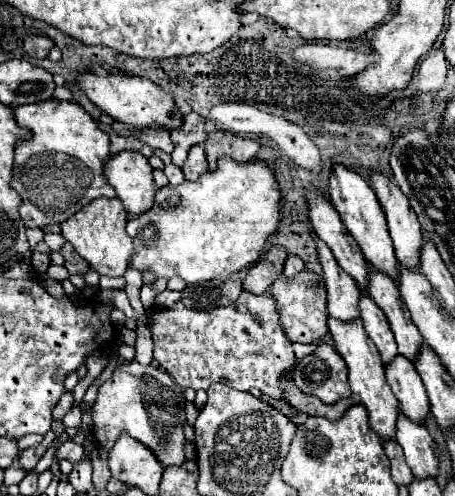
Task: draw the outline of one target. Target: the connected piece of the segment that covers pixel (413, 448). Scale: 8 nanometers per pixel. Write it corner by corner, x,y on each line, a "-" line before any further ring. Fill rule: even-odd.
399,412
395,440
401,444
405,460
415,476
437,476
437,448
421,422
411,422
403,412

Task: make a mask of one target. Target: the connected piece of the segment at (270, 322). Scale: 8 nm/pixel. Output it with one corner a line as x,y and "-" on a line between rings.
243,290
241,296
235,300
235,304
221,306
211,312
195,312
195,310
185,308
181,302
177,302
173,310
165,310
165,308
157,310
155,308
153,312
155,312
153,314
153,330
151,330
153,342
155,342
153,356
159,362
159,366
169,376
173,376
173,380
181,388
207,390
211,384
221,382
221,384
229,384
235,390
249,392
251,388
257,388
269,398
281,398
279,376
285,370
289,370
297,360
293,356
291,340
281,330
275,302
269,294
255,296
255,294
249,294

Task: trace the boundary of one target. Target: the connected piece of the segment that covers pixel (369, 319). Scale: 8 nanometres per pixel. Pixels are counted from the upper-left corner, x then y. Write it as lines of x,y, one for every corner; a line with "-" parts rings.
361,296
359,310
361,310
361,320
365,324
365,330
369,338
375,342
383,364
389,364
397,356
397,344
385,314
369,296

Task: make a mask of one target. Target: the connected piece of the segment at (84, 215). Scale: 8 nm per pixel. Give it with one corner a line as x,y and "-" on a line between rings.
97,198
89,202
85,208
81,208
75,216
65,220
61,224
61,234
75,246
77,254
83,260
87,260
87,264
93,270
107,276
123,276
135,252
133,240
125,232
125,224
127,224
127,212
119,198

